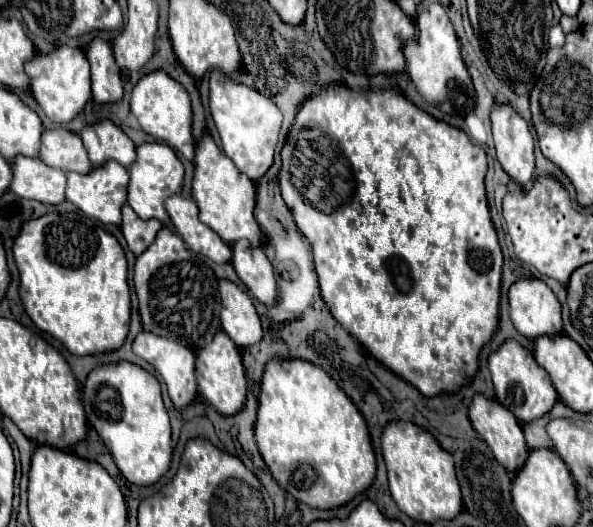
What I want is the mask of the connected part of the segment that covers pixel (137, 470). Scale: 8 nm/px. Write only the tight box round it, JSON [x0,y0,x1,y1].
[83,362,171,484]

